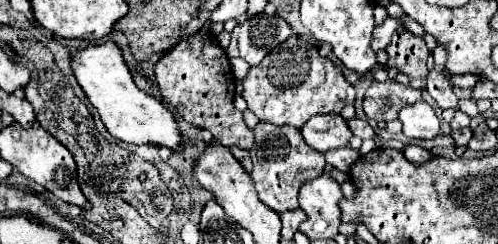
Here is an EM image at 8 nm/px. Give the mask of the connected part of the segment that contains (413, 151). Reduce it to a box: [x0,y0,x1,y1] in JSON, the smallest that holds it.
[405,145,431,163]

